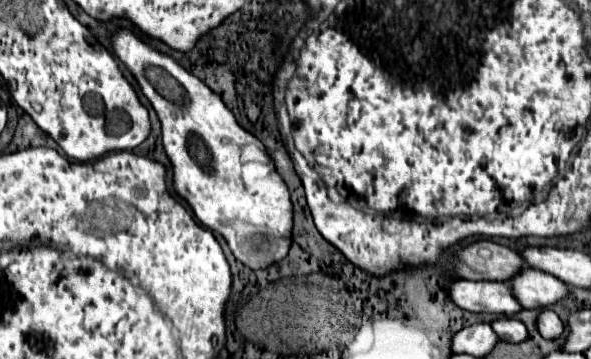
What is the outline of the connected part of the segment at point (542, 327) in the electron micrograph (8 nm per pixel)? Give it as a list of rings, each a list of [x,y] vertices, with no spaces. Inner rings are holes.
[[[543,310],[541,312],[541,316],[537,318],[537,328],[539,328],[541,336],[547,338],[547,340],[557,340],[565,330],[563,322],[559,320],[559,316],[553,310]]]

